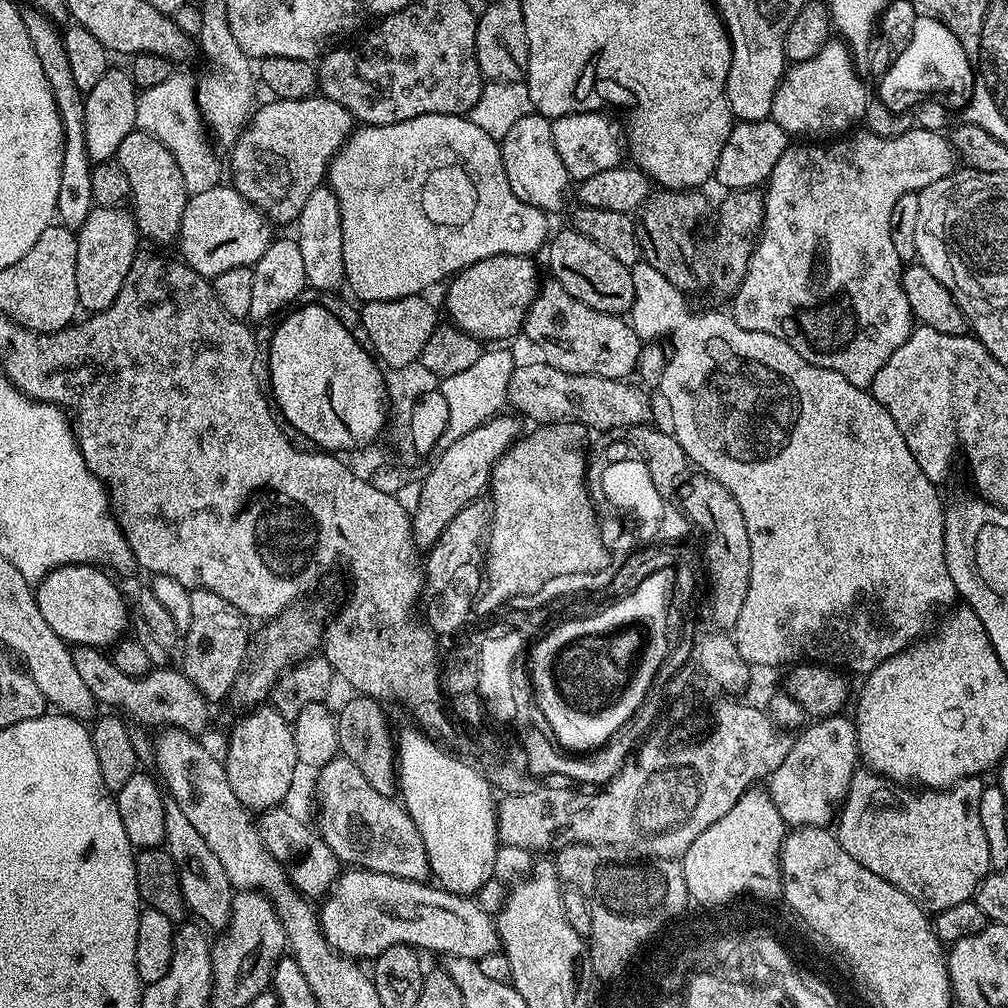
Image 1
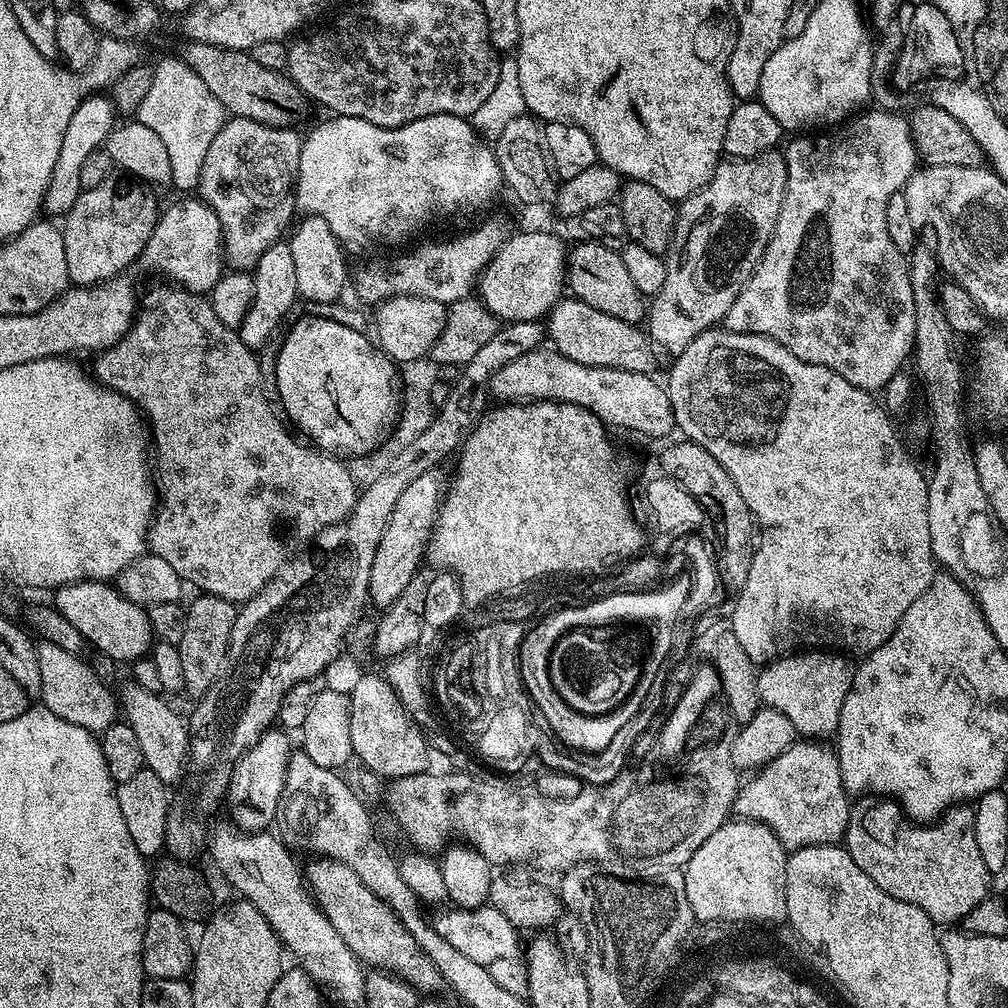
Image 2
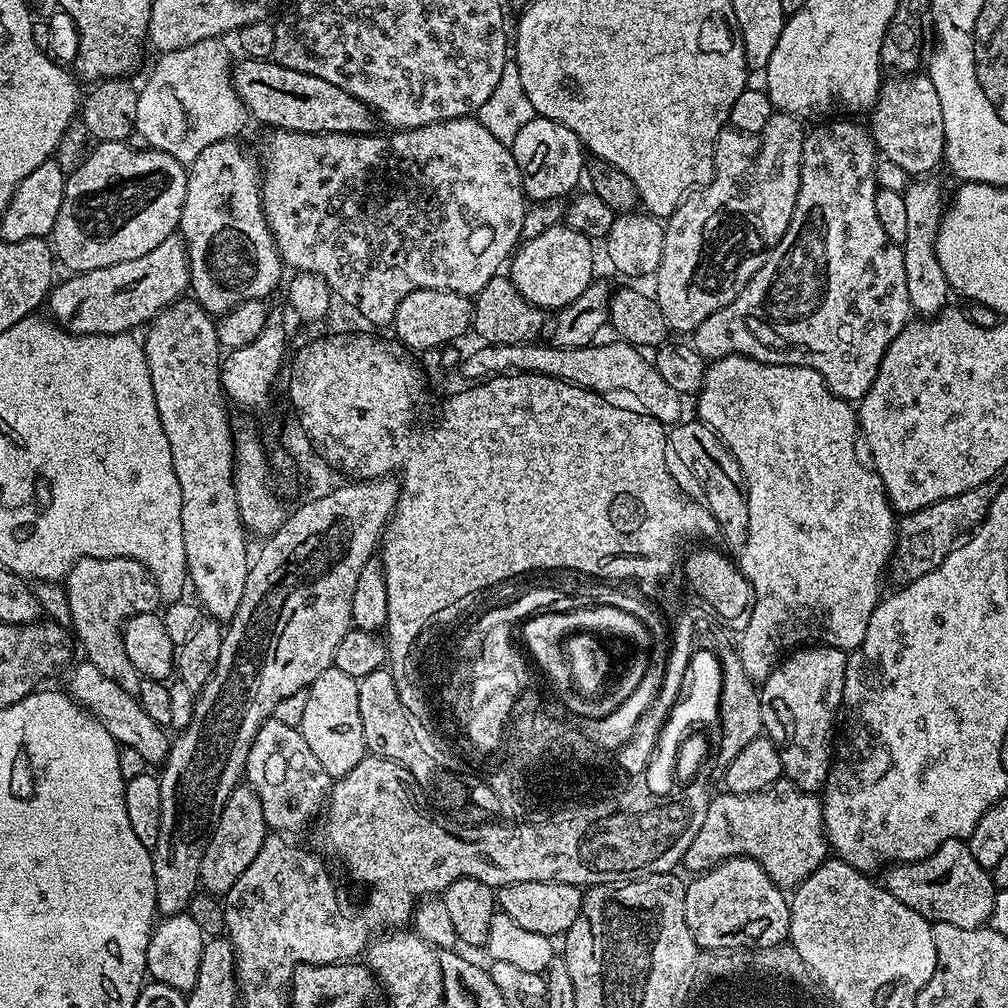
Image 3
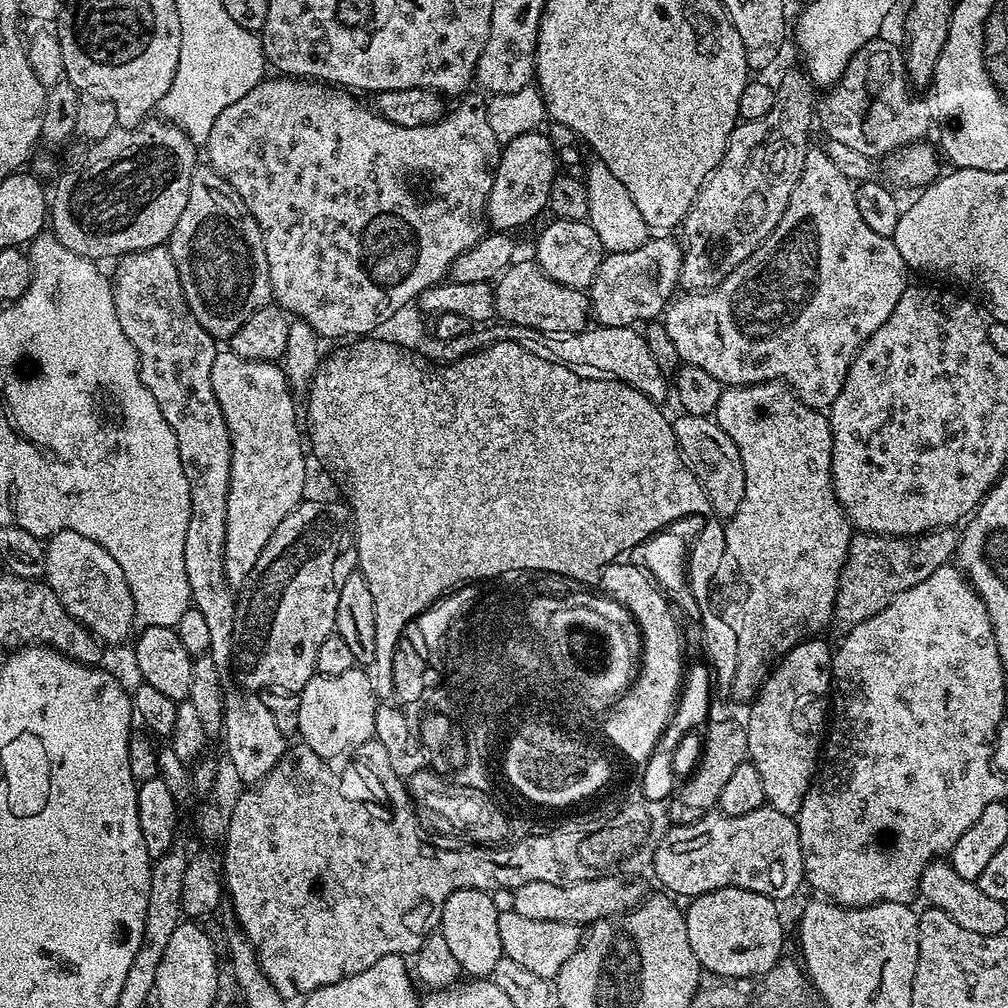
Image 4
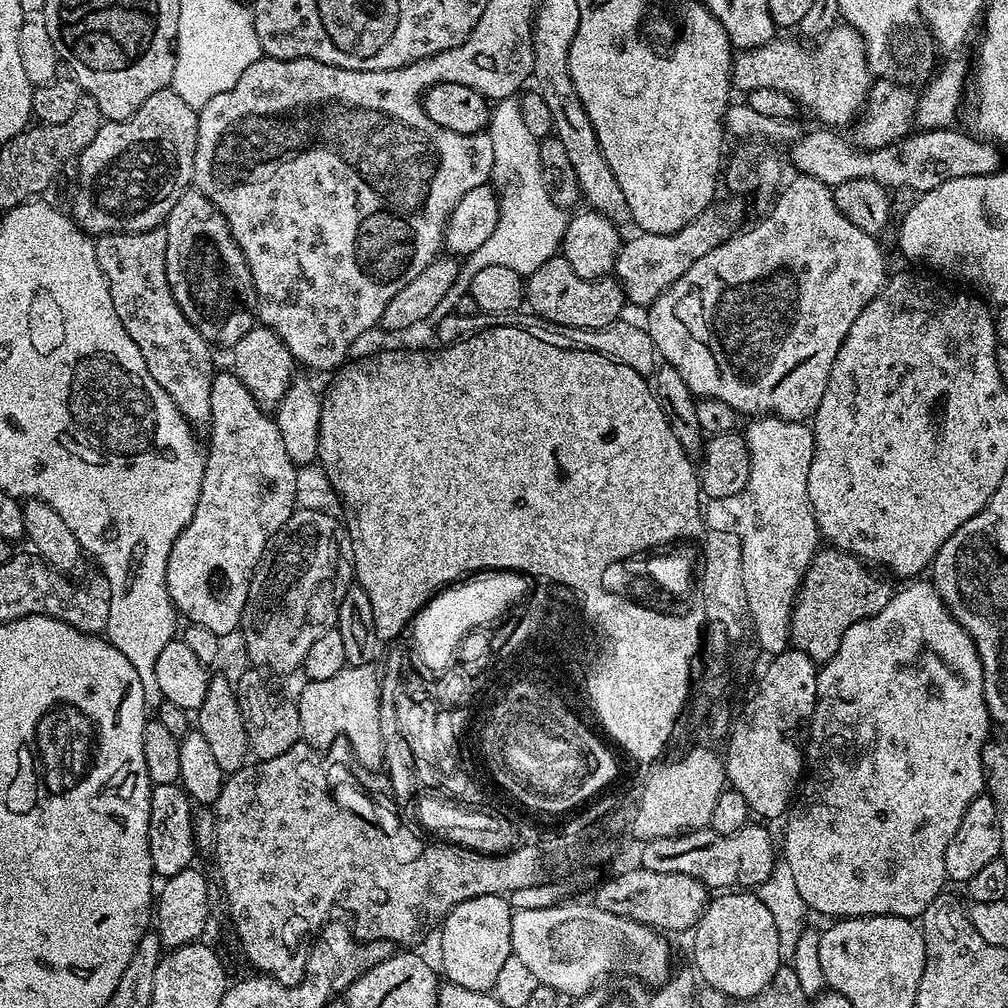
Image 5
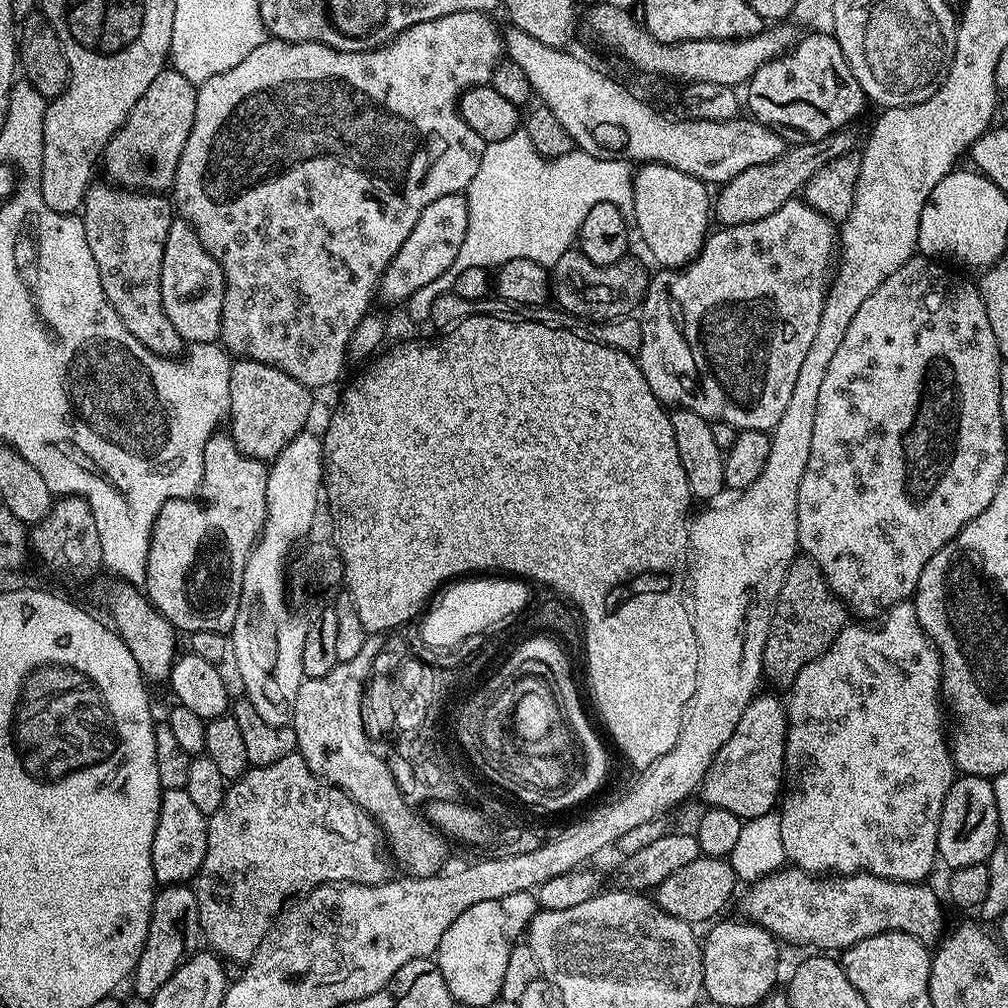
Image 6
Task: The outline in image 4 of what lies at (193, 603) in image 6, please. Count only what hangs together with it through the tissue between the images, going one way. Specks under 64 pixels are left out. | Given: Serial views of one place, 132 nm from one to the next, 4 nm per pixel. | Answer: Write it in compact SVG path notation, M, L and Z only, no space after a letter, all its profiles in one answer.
M230 350L217 351L214 358L214 366L210 370L210 386L214 386L214 398L218 398L218 406L222 410L222 418L226 418L226 430L230 434L230 446L232 447L232 457L230 458L230 490L228 491L228 501L226 502L224 573L233 589L240 590L247 584L250 574L258 562L258 558L262 558L262 550L266 550L266 542L270 542L274 530L278 530L278 526L282 526L282 518L289 516L304 499L303 480L306 478L306 462L304 461L306 444L302 439L301 425L300 428L296 425L296 404L292 401L294 399L294 393L288 387L288 380L284 377L284 369L279 363L271 360L247 360Z

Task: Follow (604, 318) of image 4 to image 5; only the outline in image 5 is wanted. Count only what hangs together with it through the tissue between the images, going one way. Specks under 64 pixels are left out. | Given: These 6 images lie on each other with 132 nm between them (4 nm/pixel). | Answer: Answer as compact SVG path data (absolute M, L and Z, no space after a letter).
M740 198L728 199L732 200L721 199L713 203L712 207L698 214L694 222L682 226L682 230L674 234L640 232L633 240L625 239L621 243L614 276L623 286L624 298L629 305L651 306L671 284L686 274L686 270L690 270L690 266L694 266L694 262L698 262L698 258L702 258L702 254L710 254L710 250L726 243L734 235L745 223L744 204Z

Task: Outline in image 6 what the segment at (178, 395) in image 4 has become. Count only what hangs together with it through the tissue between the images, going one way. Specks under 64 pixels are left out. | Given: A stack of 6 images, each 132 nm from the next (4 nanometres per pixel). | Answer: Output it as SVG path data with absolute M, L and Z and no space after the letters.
M93 183L84 193L82 219L86 226L86 242L90 242L90 254L94 254L94 262L98 262L98 278L102 278L102 290L106 290L106 298L110 306L122 318L126 330L142 342L151 352L160 356L176 358L185 351L184 339L174 330L170 318L166 318L166 310L162 306L162 254L166 246L166 234L170 234L170 226L174 219L174 204L167 195L155 192L133 192L111 183Z

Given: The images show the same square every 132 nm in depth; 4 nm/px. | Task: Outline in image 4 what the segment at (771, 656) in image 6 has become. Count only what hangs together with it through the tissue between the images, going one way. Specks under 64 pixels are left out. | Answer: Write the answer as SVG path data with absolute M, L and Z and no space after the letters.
M952 526L907 538L853 535L836 591L835 623L840 623L841 629L847 630L858 626L858 622L866 622L866 618L874 618L874 614L890 606L898 594L910 590L910 586L918 586L918 582L926 582L934 570L949 563L955 557L957 543L958 532Z

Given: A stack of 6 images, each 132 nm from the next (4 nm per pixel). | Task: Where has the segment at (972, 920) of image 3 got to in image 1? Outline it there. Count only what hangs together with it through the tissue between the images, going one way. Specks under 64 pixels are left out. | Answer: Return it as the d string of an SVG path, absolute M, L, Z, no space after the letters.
M857 770L852 776L852 784L844 796L844 803L838 809L838 819L834 824L836 841L870 874L878 874L886 882L898 886L902 894L916 901L921 908L935 914L958 902L966 902L976 895L976 888L992 868L990 846L986 846L986 834L982 831L982 794L986 787L980 776L965 776L949 788L912 790L904 792L893 804L872 812L872 795L882 783L881 777L871 770Z

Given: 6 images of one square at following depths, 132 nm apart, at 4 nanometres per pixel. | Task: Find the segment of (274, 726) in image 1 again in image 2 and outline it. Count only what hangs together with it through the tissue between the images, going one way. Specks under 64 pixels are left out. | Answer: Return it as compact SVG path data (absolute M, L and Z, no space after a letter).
M280 730L265 732L264 737L234 766L226 797L226 812L228 808L229 814L232 815L231 823L237 829L259 832L271 829L271 824L277 823L284 777L292 752L287 738L283 735L287 736Z

